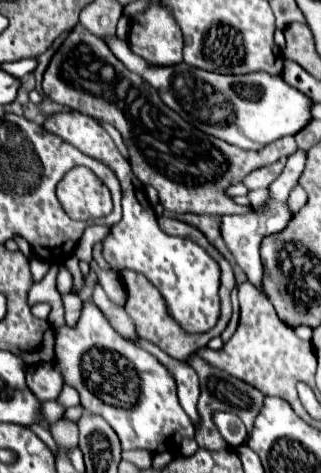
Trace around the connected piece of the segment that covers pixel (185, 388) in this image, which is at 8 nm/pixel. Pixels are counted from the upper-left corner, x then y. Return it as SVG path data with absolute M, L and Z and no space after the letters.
M138 338L136 344L148 352L152 352L170 372L172 376L176 378L176 384L178 384L178 398L180 398L180 404L184 408L184 412L196 422L198 420L198 412L196 412L196 402L198 402L198 396L200 396L200 388L198 388L198 376L196 372L184 364L184 362L178 362L178 360L170 360L170 356L166 356L162 350L158 350L158 346L150 344L148 340L142 340Z

